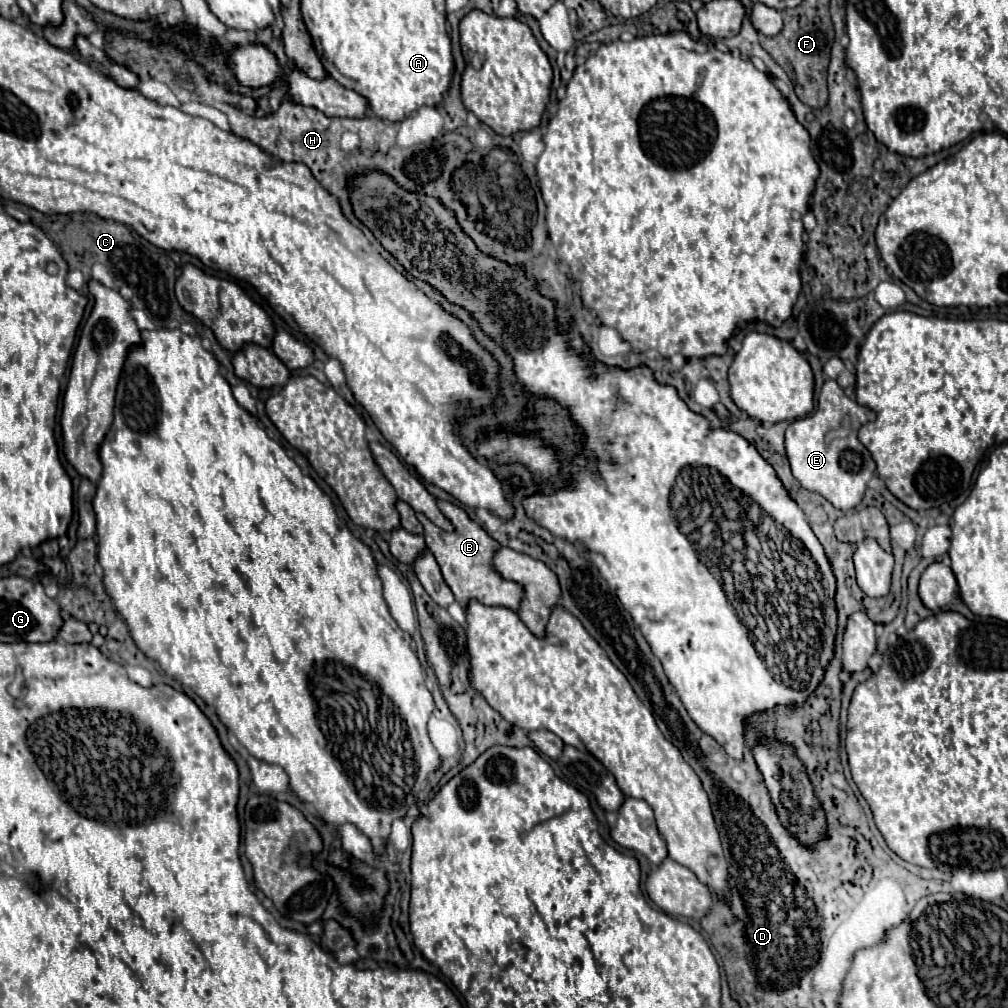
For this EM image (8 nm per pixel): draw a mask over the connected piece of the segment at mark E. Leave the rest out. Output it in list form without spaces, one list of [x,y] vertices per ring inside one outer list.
[[[825,380],[817,400],[817,410],[795,420],[785,434],[785,448],[793,476],[803,488],[821,494],[839,510],[853,510],[859,506],[867,482],[875,474],[875,460],[857,438],[859,428],[867,424],[869,418],[873,418],[869,408],[847,398],[837,382]]]

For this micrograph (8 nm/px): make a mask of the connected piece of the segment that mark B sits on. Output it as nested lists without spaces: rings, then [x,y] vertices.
[[[437,500],[437,506],[453,522],[455,526],[453,534],[441,530],[439,526],[433,526],[433,522],[427,520],[423,514],[417,514],[417,518],[425,528],[427,550],[437,558],[443,578],[447,586],[453,590],[459,606],[465,610],[469,600],[479,600],[485,606],[505,606],[511,610],[519,610],[519,604],[523,600],[523,586],[513,580],[501,578],[493,566],[493,556],[501,548],[501,544],[493,540],[477,522],[473,522],[463,508],[451,502],[443,502],[443,500]]]

